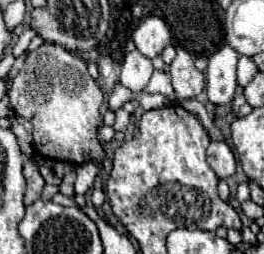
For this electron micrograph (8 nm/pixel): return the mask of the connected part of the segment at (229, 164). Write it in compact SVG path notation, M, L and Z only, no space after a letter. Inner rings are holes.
M211 140L209 148L207 148L207 162L209 162L209 166L215 170L215 174L219 178L219 197L223 201L228 201L230 190L226 180L229 176L235 174L235 168L237 168L231 148L225 142L221 142L221 140Z

